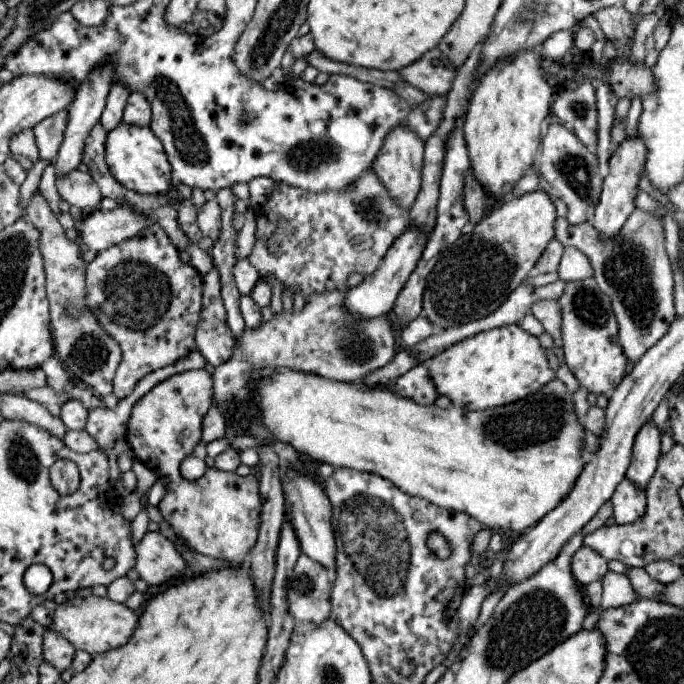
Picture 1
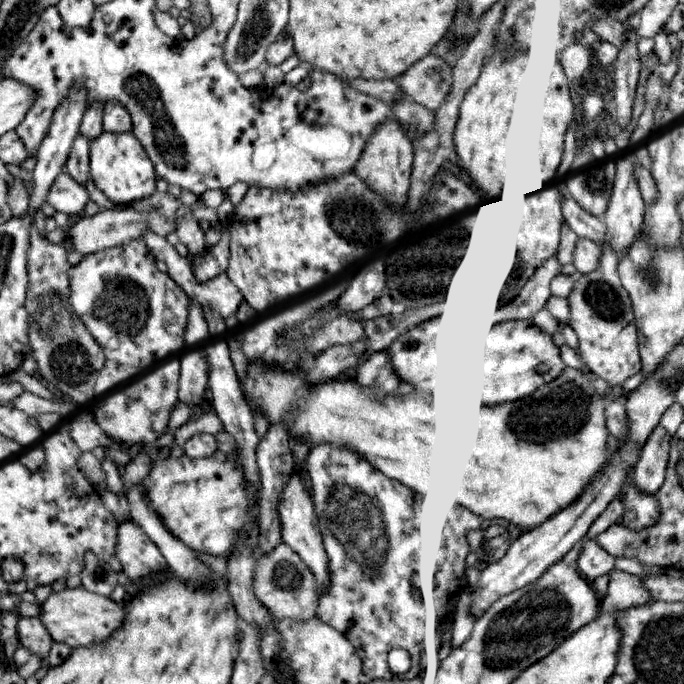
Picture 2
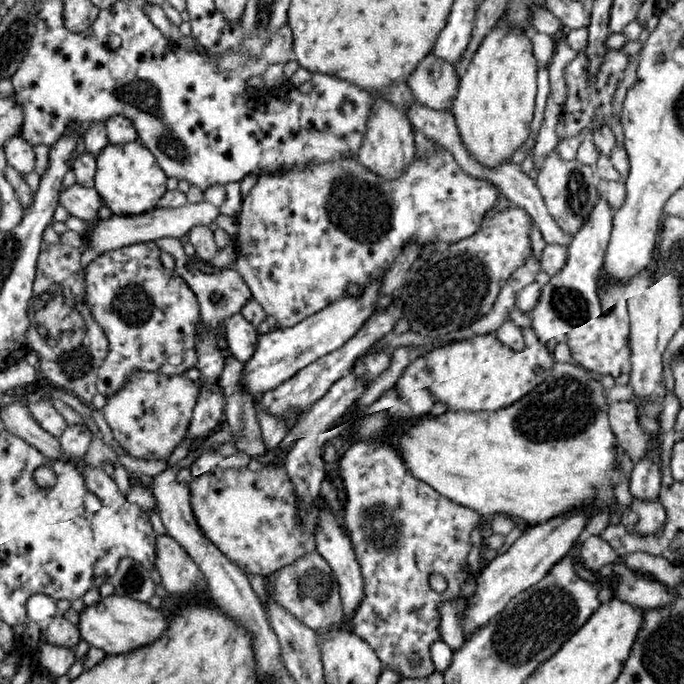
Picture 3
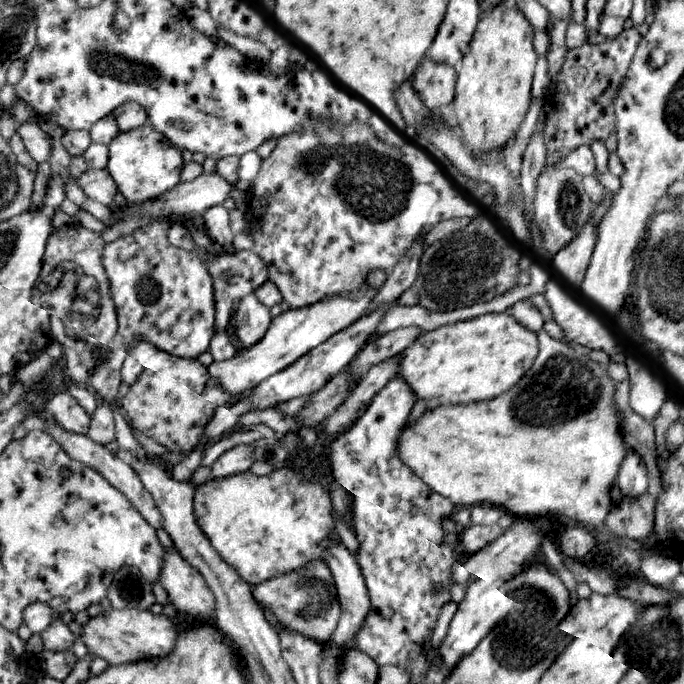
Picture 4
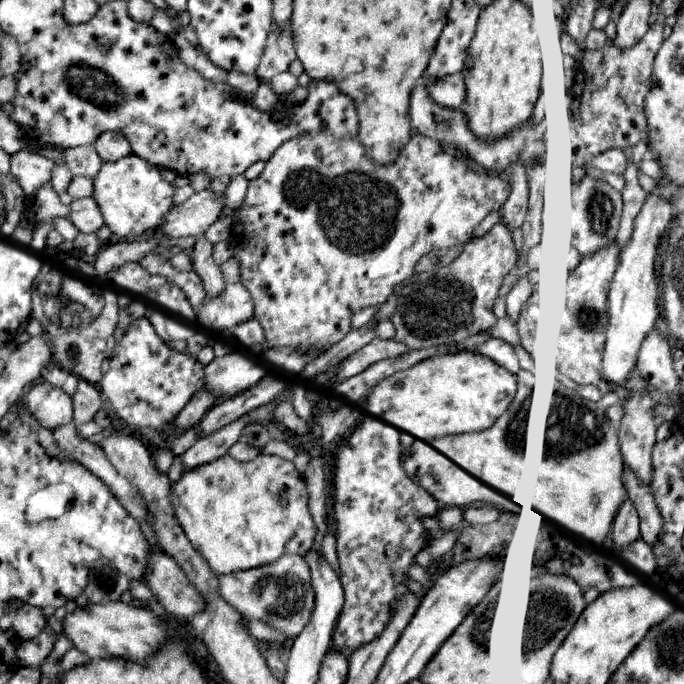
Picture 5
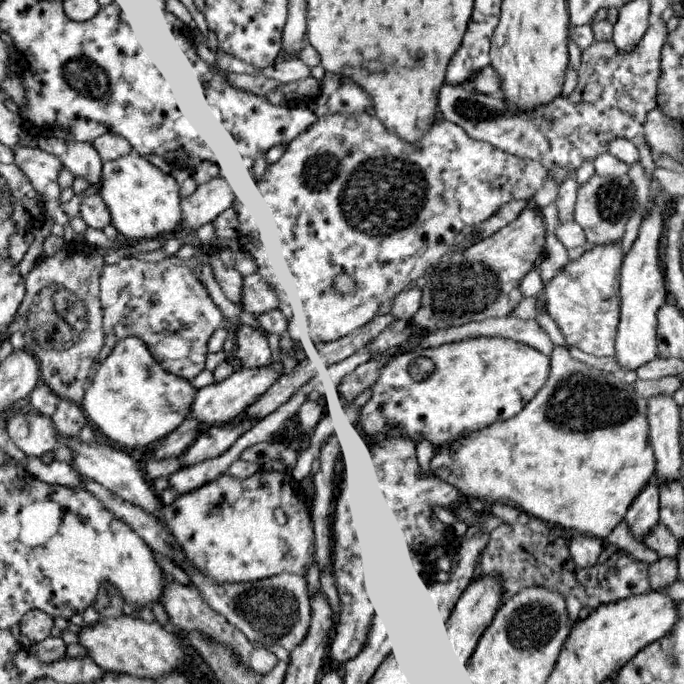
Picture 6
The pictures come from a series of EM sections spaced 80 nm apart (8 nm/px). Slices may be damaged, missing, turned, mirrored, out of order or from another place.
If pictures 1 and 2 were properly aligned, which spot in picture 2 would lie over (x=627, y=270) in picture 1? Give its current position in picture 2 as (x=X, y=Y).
(x=645, y=268)

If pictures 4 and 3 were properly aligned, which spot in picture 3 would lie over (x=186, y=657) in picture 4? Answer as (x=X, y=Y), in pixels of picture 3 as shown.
(x=186, y=651)

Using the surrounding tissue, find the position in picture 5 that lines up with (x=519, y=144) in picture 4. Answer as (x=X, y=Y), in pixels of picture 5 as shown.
(x=524, y=144)

